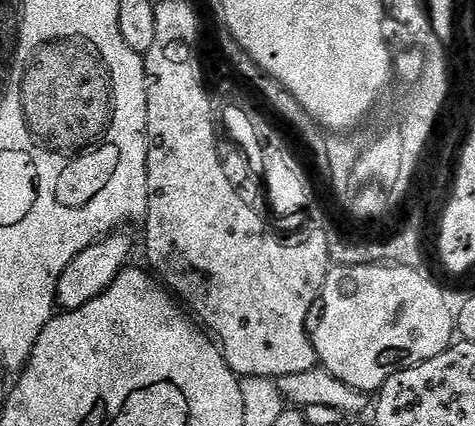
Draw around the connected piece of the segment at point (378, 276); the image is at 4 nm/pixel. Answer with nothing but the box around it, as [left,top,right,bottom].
[310,263,456,394]

